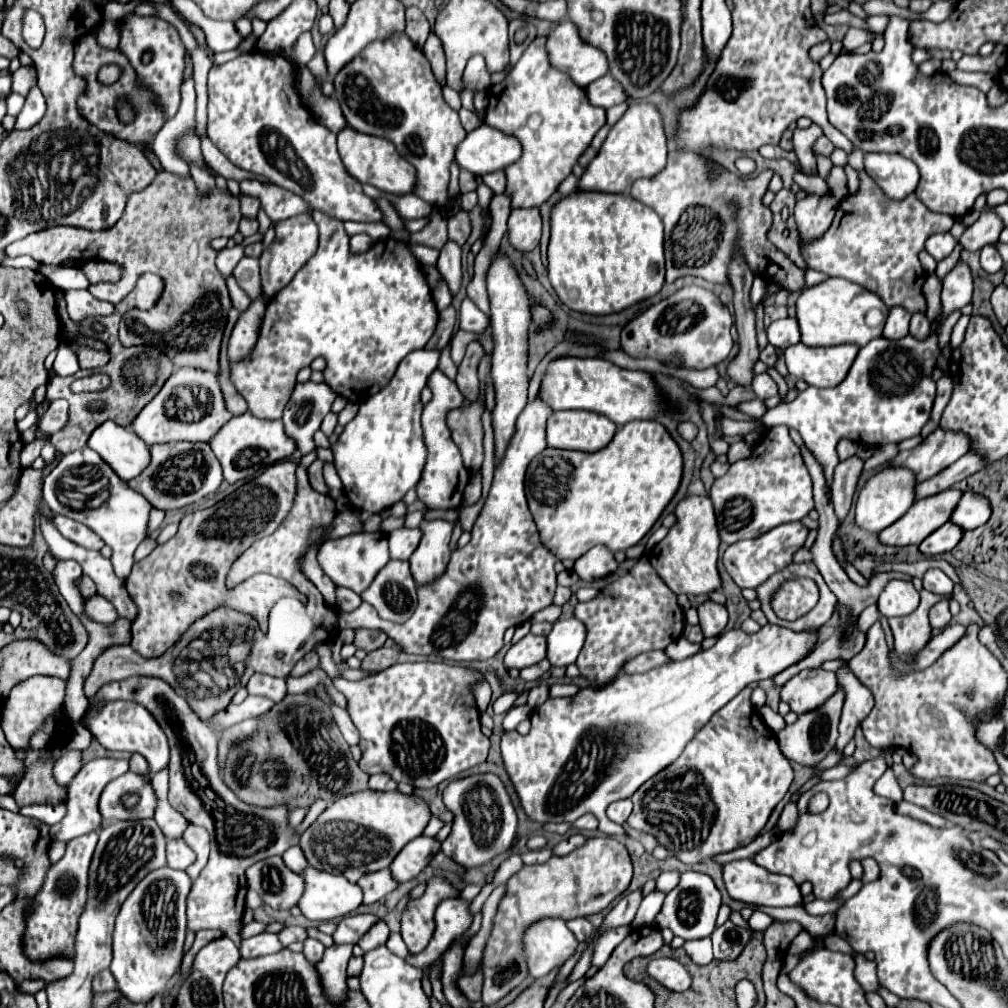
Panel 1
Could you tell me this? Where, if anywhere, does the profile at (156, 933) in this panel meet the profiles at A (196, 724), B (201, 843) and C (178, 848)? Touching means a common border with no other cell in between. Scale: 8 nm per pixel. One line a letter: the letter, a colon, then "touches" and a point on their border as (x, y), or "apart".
A: touches (186, 906)
B: touches (188, 876)
C: touches (175, 869)

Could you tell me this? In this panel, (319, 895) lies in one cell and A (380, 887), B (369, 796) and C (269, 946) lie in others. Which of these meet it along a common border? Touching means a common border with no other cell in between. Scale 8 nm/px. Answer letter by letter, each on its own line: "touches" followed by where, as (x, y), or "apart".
A: touches (362, 892)
B: touches (332, 873)
C: apart

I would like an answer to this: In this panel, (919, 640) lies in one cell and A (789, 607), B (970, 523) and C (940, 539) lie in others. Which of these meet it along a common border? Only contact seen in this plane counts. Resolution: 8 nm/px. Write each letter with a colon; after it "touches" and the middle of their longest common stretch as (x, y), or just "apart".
A: apart
B: apart
C: apart

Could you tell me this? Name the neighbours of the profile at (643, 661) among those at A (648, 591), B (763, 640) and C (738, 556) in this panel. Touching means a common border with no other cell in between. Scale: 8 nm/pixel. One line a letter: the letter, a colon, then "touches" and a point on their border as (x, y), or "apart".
A: touches (641, 653)
B: touches (646, 671)
C: apart

